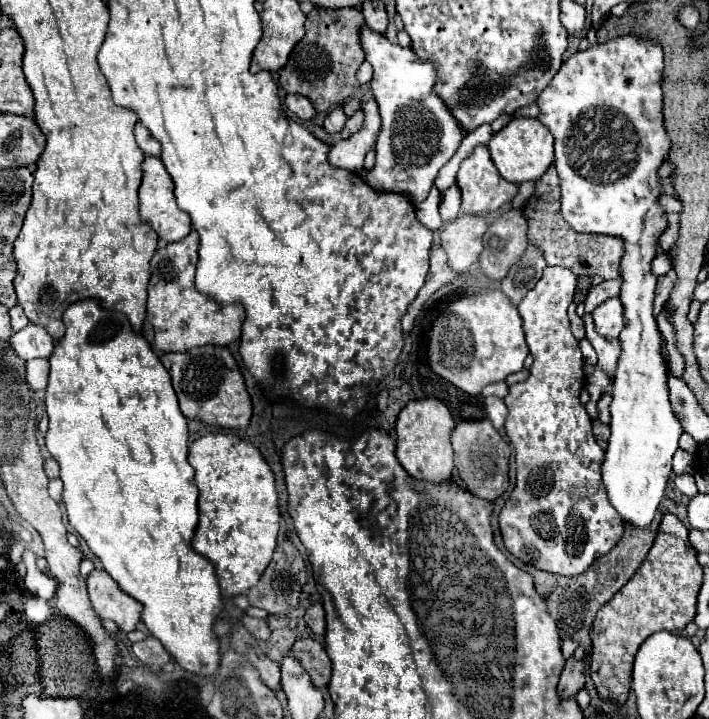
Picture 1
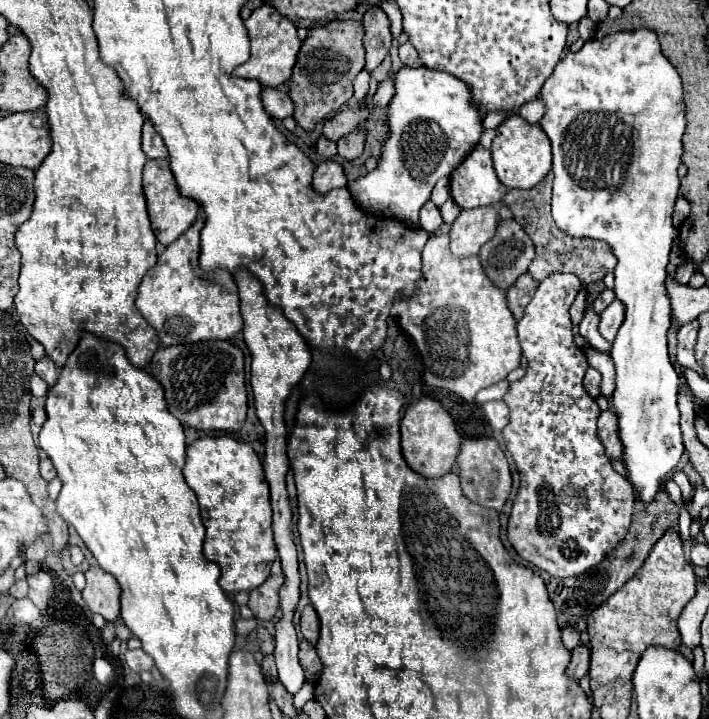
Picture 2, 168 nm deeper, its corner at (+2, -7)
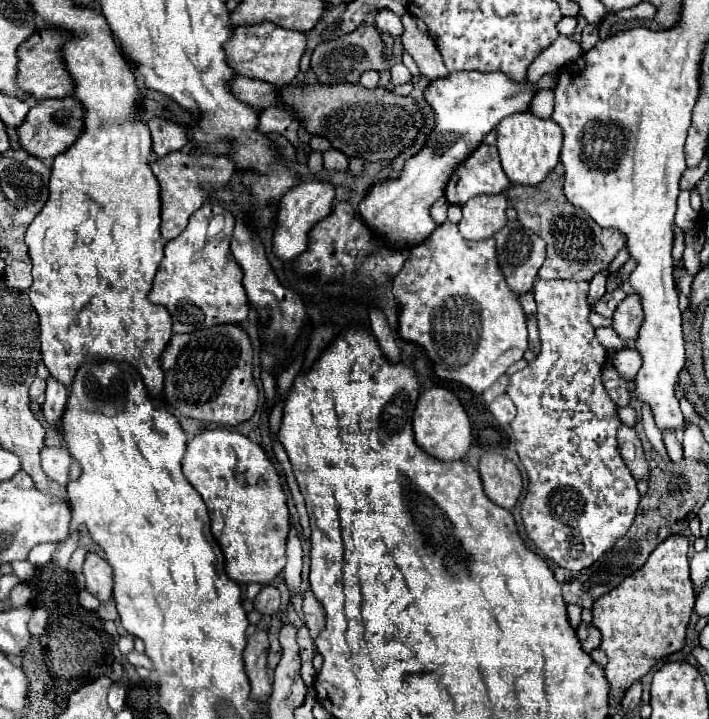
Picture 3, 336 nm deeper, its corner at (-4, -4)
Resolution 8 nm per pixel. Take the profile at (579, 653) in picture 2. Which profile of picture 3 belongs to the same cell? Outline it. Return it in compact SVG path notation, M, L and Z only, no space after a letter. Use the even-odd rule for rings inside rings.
M580 621L580 625L576 627L576 633L578 633L578 639L580 639L584 651L590 653L590 651L598 649L598 645L600 645L600 631L594 625Z

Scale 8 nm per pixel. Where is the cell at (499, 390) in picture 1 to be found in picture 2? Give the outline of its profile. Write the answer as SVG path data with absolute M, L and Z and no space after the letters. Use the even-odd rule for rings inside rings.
M508 380L492 384L492 386L488 386L488 388L484 388L484 390L480 390L476 394L476 402L484 404L484 402L490 402L490 400L502 400L504 394L506 394L506 390L508 390L508 386L510 386Z

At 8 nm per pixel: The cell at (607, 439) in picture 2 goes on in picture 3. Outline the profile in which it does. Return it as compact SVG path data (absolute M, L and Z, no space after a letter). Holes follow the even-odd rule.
M622 425L618 429L618 443L620 443L620 455L626 463L626 467L632 471L632 477L636 481L648 481L650 479L650 467L644 455L644 447L640 437L636 435L636 431L632 427Z

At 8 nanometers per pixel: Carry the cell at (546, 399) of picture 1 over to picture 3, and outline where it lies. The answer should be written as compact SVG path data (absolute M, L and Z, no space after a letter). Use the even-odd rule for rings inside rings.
M540 279L534 285L538 305L538 327L542 351L526 369L514 373L508 383L508 397L516 403L518 413L510 423L520 461L528 473L528 493L522 503L522 521L528 537L554 563L570 571L590 567L606 549L614 545L632 525L640 501L636 481L618 453L616 431L622 425L618 407L602 383L606 349L598 343L590 325L589 283L572 280Z

